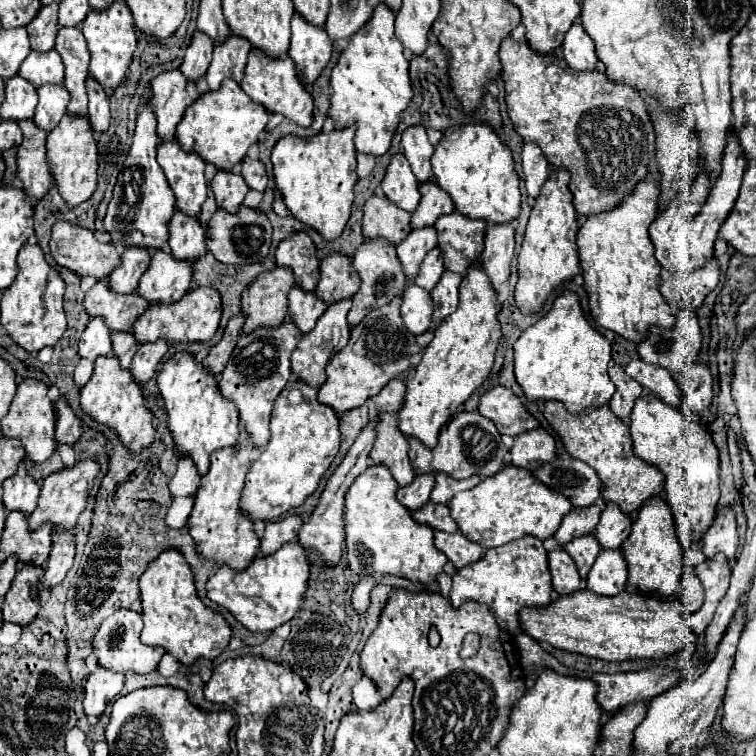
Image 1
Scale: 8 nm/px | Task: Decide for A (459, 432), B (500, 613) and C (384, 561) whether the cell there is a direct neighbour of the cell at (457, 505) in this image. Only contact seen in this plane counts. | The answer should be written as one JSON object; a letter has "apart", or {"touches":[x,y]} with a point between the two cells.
{"A":{"touches":[496,473]},"B":{"touches":[515,539]},"C":"apart"}

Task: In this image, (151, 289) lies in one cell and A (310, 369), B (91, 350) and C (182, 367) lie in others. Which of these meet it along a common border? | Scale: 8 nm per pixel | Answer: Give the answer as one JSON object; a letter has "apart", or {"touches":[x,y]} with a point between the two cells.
{"A":"apart","B":"apart","C":"apart"}

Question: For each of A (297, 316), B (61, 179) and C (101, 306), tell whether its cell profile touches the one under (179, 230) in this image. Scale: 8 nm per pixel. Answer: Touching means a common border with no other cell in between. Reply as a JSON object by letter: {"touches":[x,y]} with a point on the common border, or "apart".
{"A":"apart","B":"apart","C":"apart"}

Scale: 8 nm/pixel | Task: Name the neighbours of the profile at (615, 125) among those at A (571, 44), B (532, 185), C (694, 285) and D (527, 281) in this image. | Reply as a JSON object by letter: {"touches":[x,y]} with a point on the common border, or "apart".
{"A":{"touches":[571,68]},"B":{"touches":[541,151]},"C":"apart","D":{"touches":[569,189]}}

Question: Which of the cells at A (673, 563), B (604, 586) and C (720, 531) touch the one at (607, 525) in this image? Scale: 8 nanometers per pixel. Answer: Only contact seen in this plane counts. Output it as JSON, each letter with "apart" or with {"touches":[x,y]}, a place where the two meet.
{"A":{"touches":[629,532]},"B":{"touches":[610,549]},"C":"apart"}

